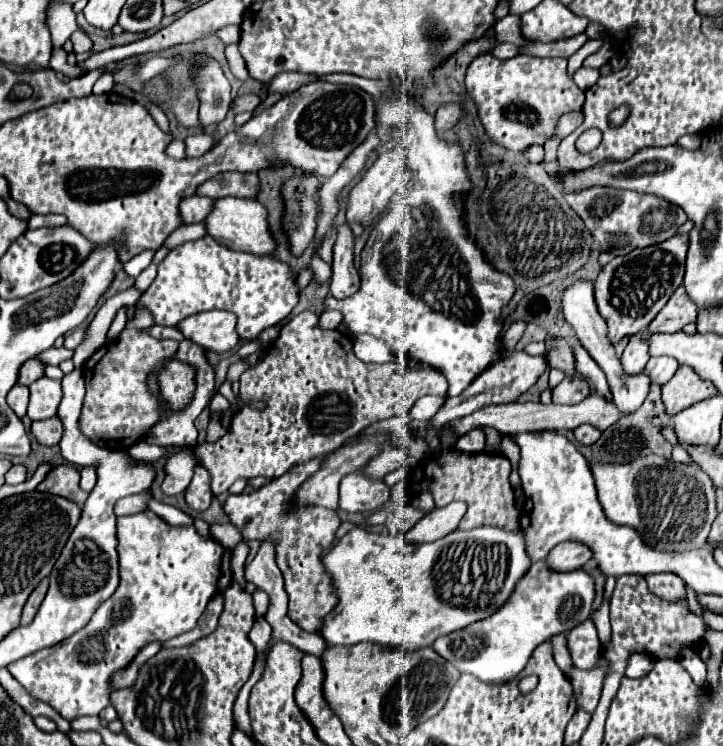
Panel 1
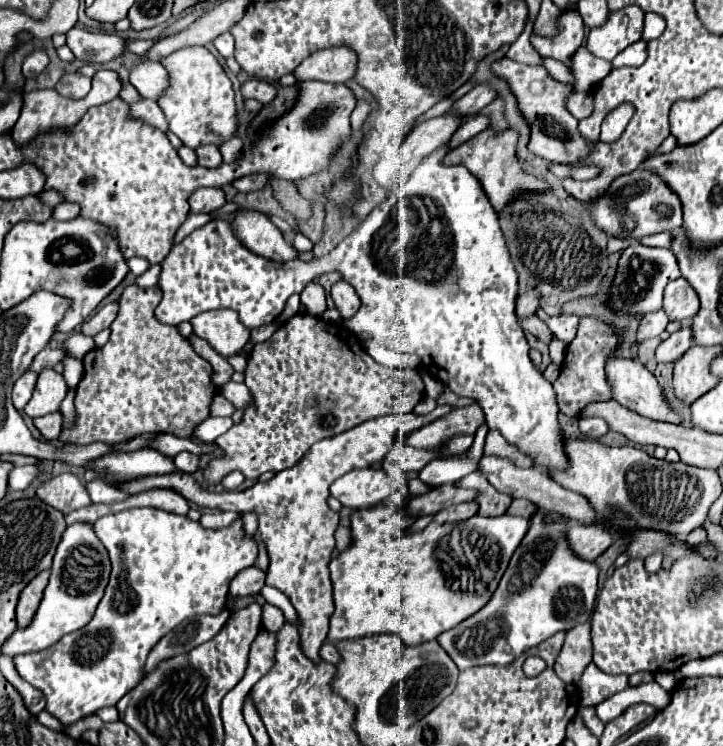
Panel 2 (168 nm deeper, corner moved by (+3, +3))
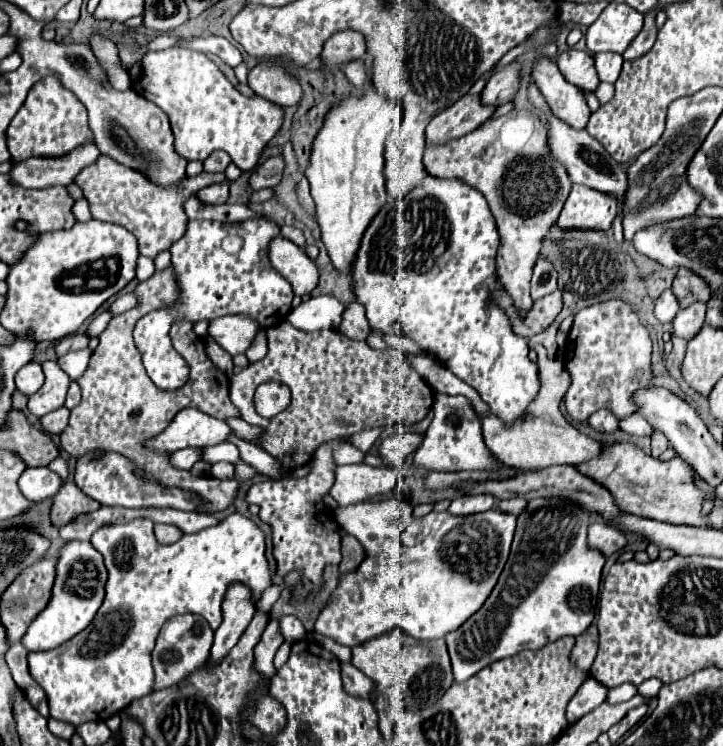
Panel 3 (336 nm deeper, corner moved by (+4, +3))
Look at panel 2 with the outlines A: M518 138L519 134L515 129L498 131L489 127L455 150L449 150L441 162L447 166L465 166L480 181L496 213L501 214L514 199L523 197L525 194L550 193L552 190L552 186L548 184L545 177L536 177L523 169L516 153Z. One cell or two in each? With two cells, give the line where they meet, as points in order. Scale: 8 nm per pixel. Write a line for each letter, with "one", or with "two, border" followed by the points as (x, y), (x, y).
A: one

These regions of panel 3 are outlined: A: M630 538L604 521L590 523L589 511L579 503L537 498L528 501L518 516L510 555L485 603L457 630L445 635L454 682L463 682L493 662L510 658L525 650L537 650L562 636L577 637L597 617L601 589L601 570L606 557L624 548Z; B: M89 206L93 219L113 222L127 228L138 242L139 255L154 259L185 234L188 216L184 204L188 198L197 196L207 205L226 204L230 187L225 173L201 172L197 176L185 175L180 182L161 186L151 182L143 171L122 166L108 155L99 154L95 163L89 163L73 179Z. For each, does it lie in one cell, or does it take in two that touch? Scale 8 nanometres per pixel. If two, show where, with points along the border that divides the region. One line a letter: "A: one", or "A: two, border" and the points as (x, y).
A: two, border (590, 523), (587, 526), (585, 540), (592, 548), (597, 549), (605, 557)
B: two, border (227, 182), (206, 185), (195, 194)

